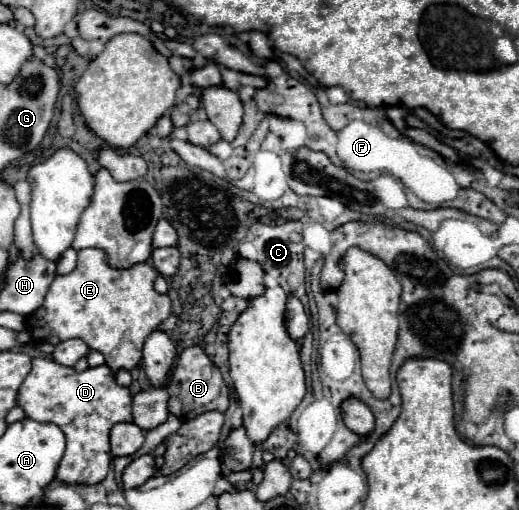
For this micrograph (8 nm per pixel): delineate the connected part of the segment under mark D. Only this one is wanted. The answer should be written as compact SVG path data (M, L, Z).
M34 358L32 370L18 390L18 406L26 418L52 422L66 436L66 452L60 460L56 478L66 484L98 484L110 470L110 428L118 422L130 422L132 394L118 386L114 372L102 364L76 372L70 366L60 366L50 358Z

